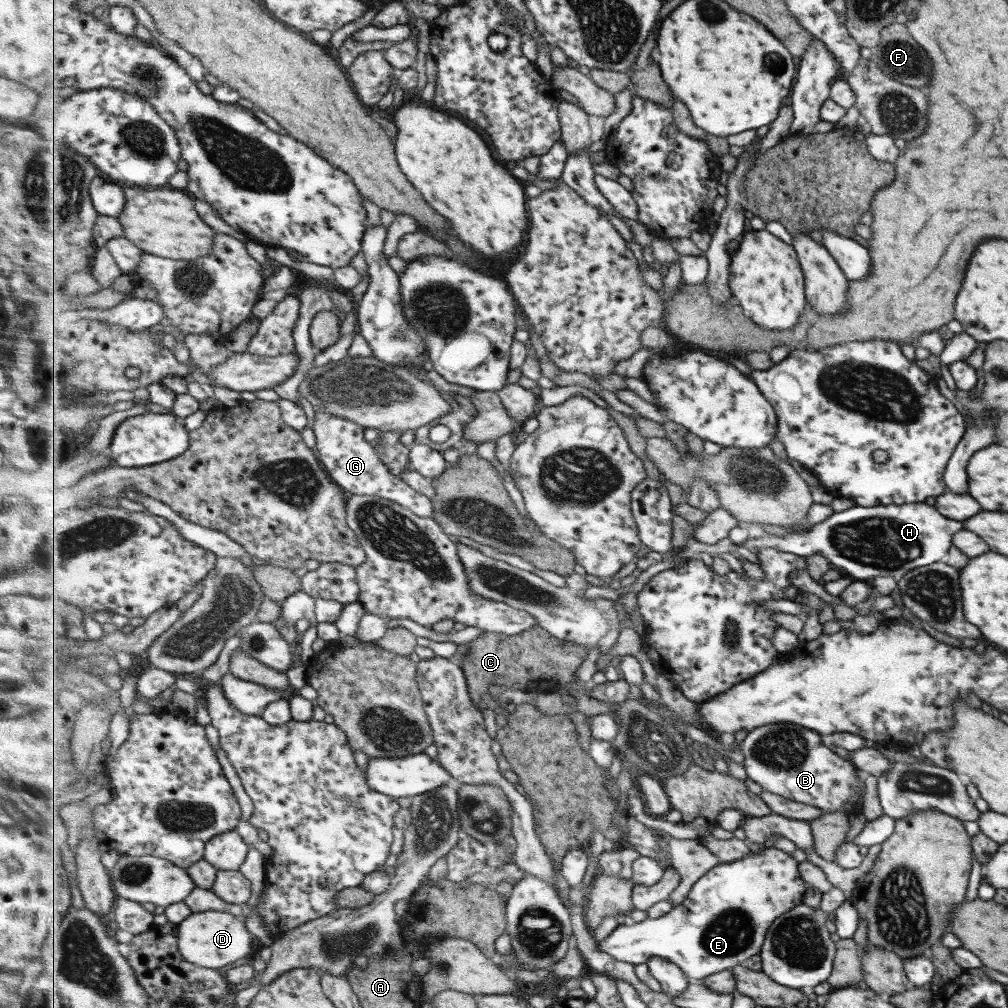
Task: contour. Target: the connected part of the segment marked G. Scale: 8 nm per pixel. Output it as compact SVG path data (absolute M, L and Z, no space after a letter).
M315 412L315 420L311 428L316 436L315 450L319 453L319 458L322 458L323 464L335 482L338 482L339 486L347 492L353 495L375 495L398 502L423 518L435 516L433 501L389 470L389 466L381 460L376 447L365 440L364 428L361 424L351 422L347 418L333 416L333 414Z

